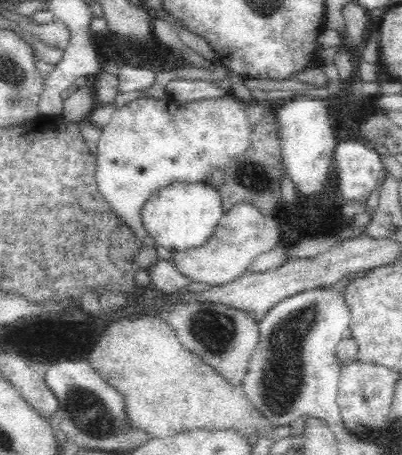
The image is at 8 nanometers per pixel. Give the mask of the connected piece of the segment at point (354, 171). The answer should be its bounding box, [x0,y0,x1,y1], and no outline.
[334,135,381,206]

